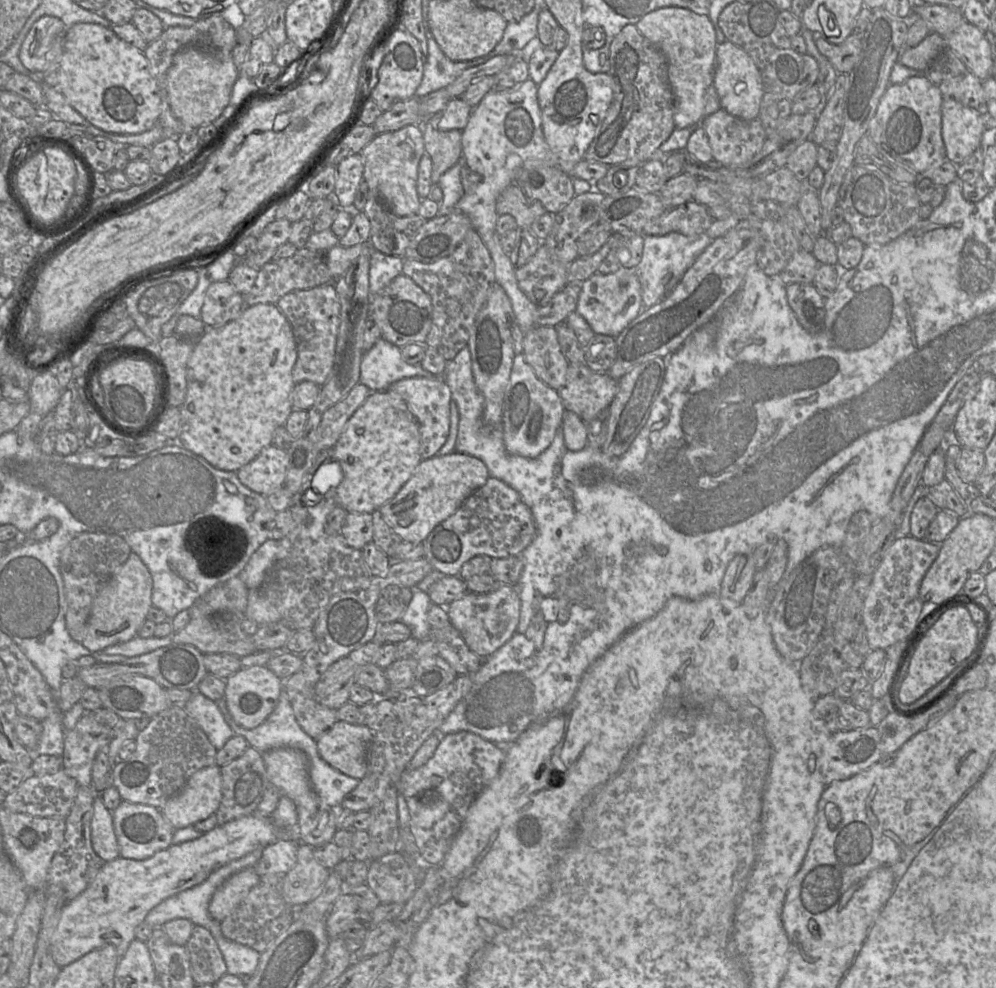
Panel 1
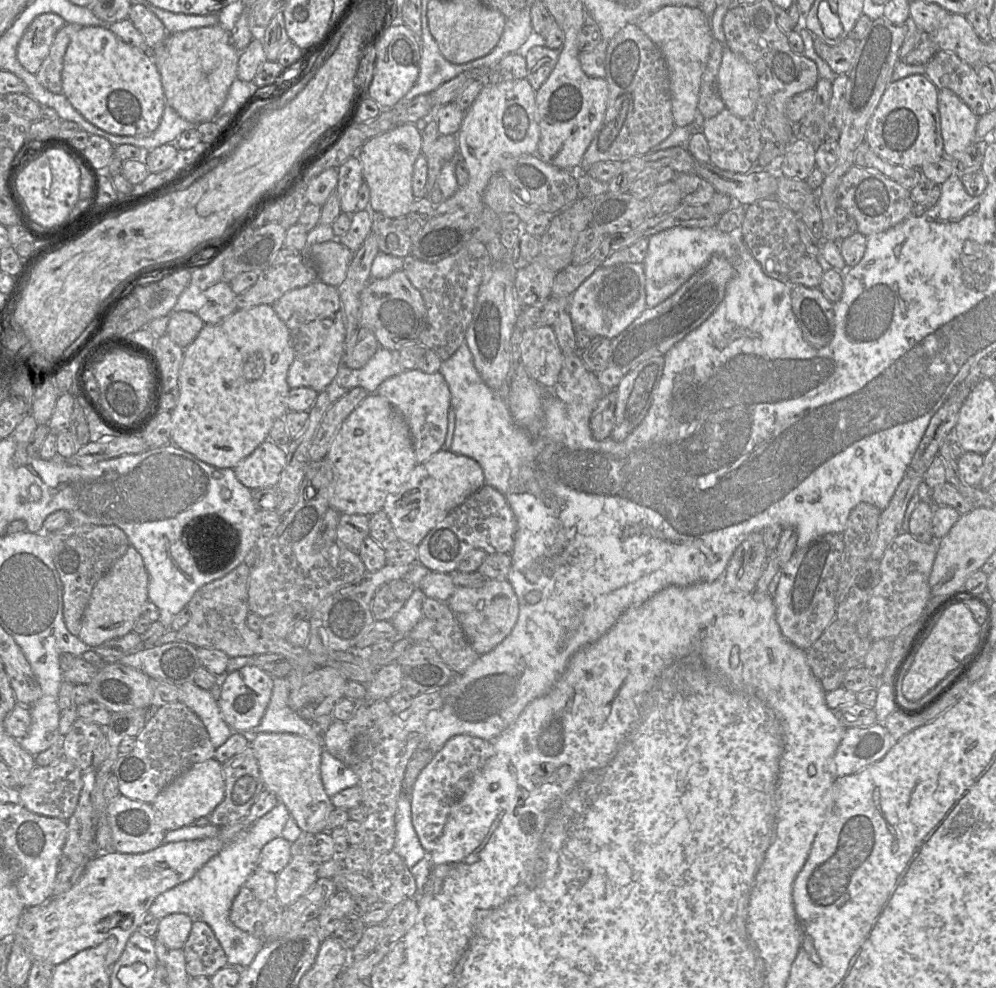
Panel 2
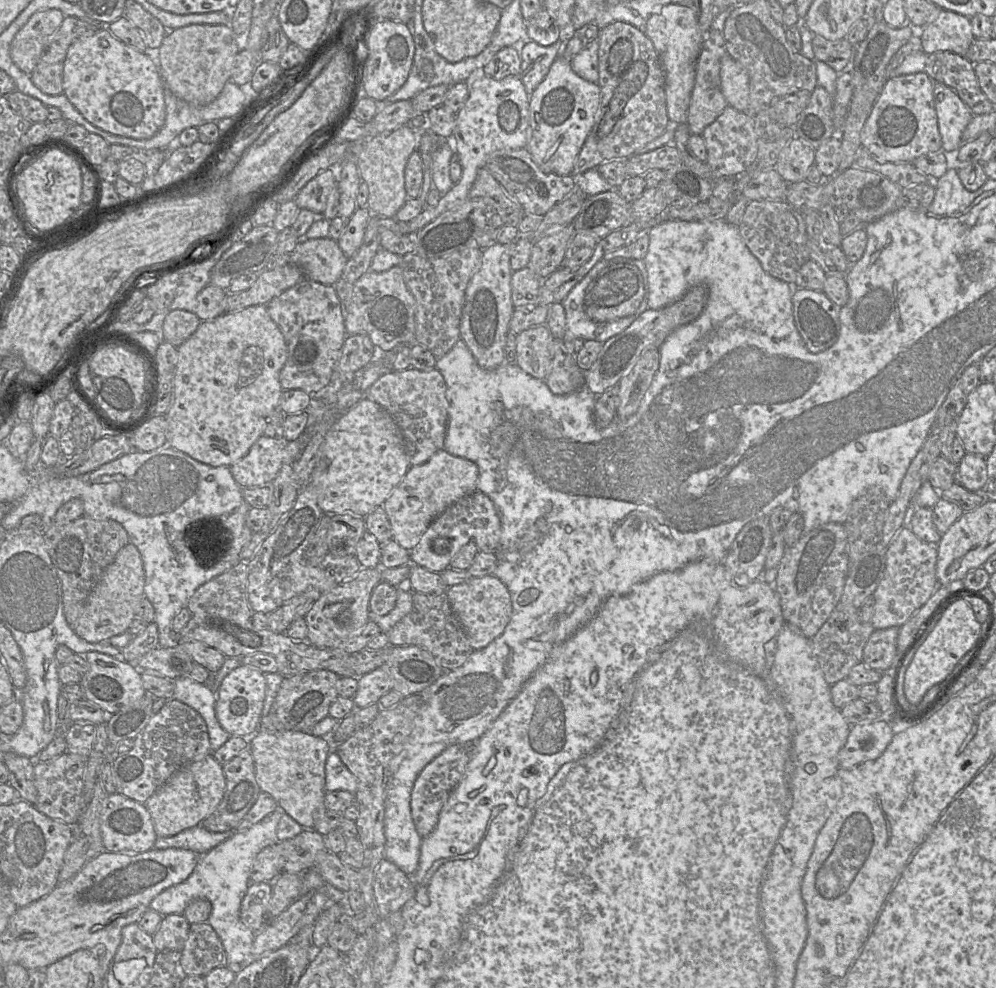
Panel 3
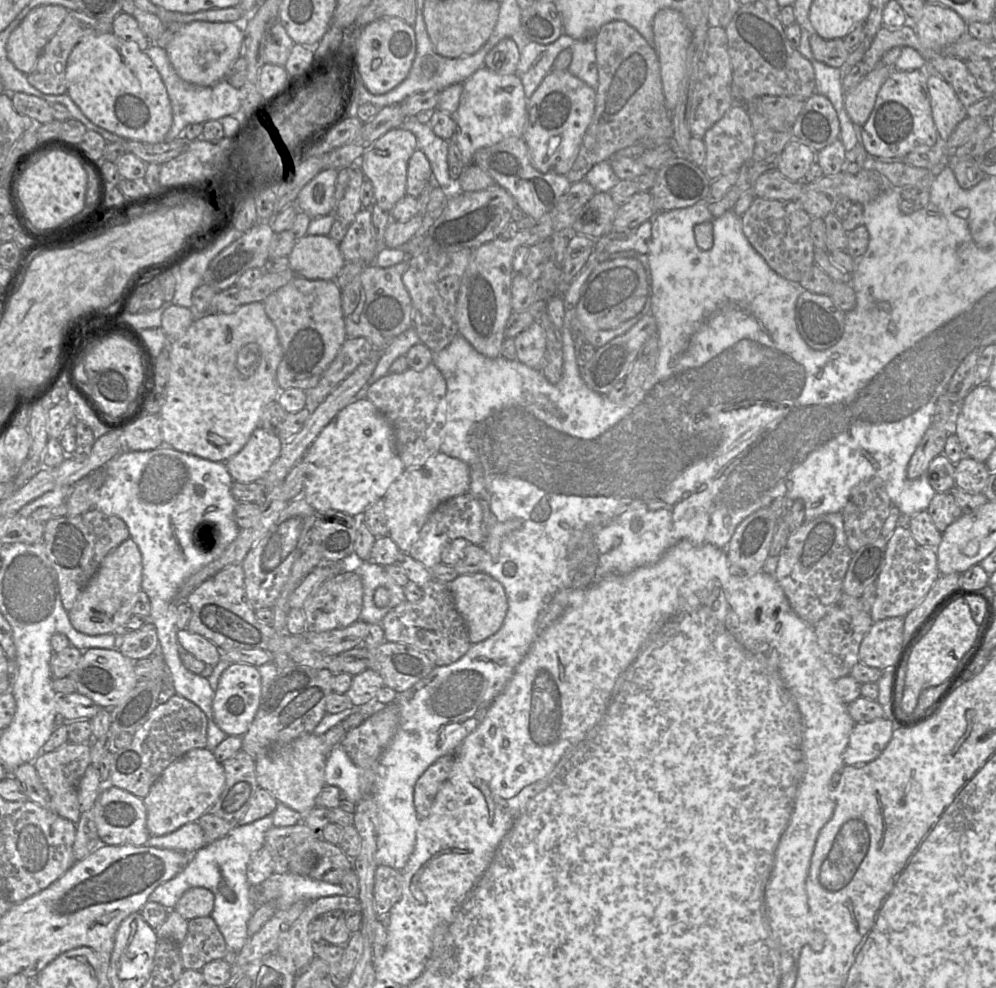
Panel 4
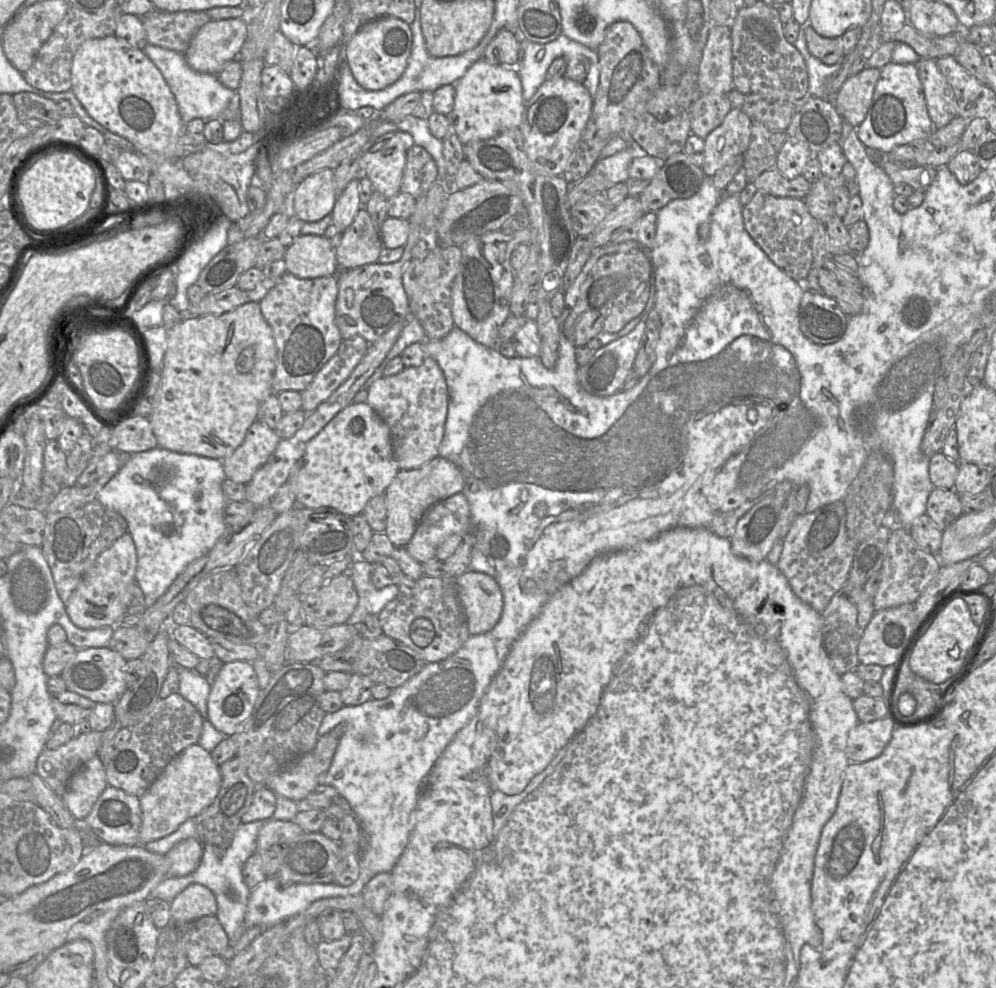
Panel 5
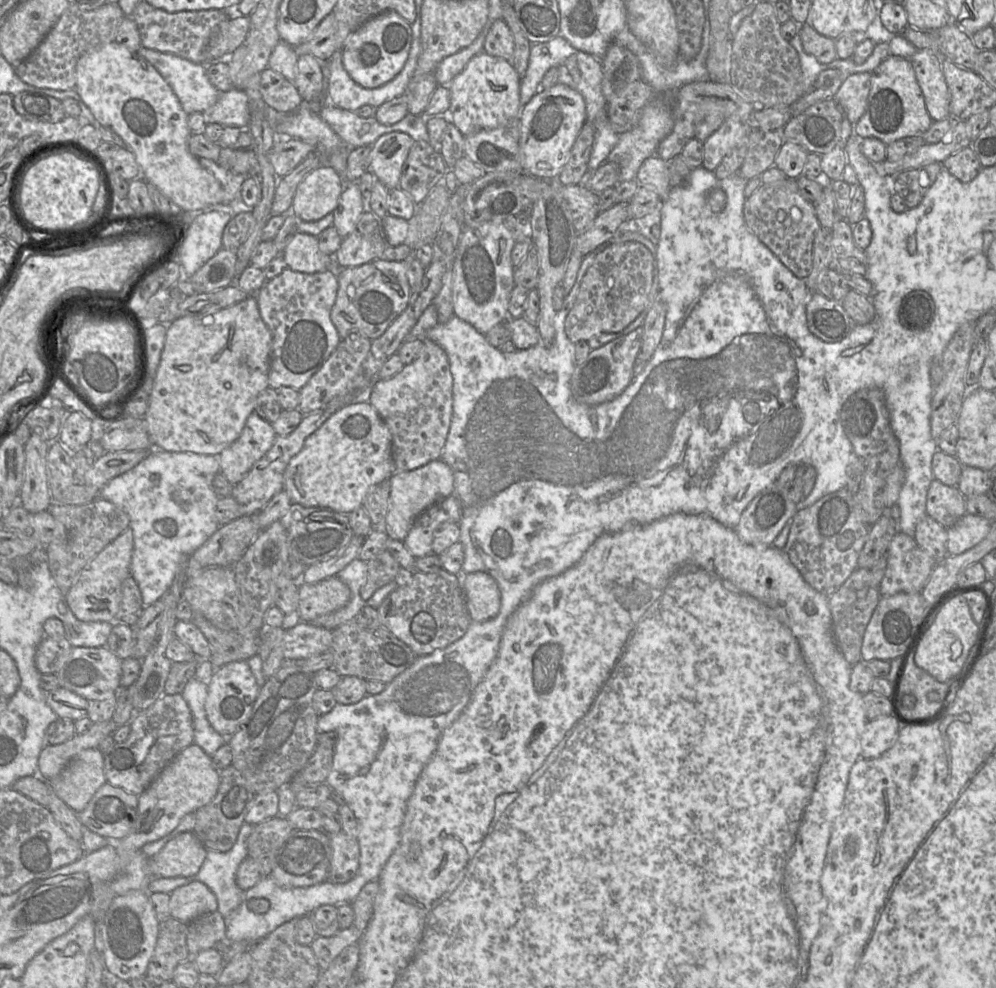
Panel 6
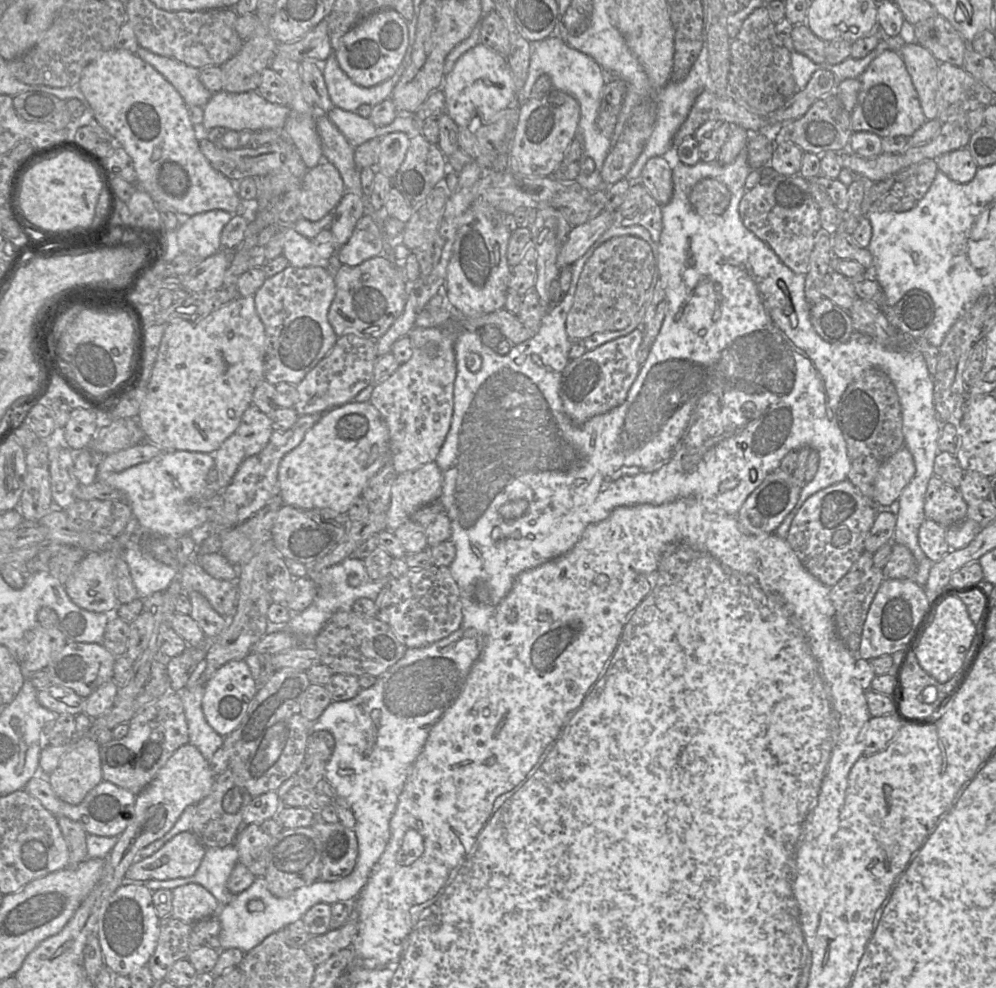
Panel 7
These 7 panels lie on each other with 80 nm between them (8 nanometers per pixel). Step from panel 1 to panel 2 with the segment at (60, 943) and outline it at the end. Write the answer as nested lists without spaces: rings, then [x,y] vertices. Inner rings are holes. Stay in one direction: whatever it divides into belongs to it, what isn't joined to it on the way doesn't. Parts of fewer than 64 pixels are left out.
[[[236,823],[220,828],[216,837],[163,843],[145,853],[100,853],[88,863],[80,879],[70,890],[51,897],[42,905],[25,909],[20,917],[14,940],[23,945],[33,961],[45,961],[56,966],[80,951],[95,948],[108,938],[114,937],[116,945],[110,948],[105,958],[105,964],[112,970],[113,965],[123,953],[128,939],[137,931],[154,900],[165,891],[190,880],[212,857],[246,828],[248,827],[242,823]]]

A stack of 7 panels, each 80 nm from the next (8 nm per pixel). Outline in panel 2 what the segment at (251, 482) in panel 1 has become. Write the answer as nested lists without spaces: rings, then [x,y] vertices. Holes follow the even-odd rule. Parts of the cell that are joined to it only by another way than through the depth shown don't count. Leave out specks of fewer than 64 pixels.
[[[267,439],[233,470],[238,481],[250,490],[275,487],[286,459],[286,448],[280,448]]]

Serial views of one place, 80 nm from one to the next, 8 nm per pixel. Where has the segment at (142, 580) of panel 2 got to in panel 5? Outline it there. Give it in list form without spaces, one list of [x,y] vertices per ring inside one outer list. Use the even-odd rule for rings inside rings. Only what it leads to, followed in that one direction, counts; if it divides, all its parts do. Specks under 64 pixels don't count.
[[[127,532],[103,551],[84,574],[71,594],[66,610],[71,621],[82,629],[116,626],[124,616],[126,593],[136,583],[137,551],[132,535]]]

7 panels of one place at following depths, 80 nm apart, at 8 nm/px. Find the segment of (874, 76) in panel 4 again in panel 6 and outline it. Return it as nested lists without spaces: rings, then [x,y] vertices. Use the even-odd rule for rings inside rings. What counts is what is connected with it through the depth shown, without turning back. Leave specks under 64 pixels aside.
[[[855,73],[847,77],[834,96],[834,100],[853,125],[867,109],[870,88],[871,73]]]

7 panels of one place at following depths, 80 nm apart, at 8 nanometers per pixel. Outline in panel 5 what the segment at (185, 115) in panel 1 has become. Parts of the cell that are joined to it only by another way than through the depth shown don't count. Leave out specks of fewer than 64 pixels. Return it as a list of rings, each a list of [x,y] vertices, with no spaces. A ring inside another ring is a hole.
[[[246,17],[210,20],[194,34],[184,52],[185,60],[197,72],[217,74],[228,61],[237,58],[246,36]]]

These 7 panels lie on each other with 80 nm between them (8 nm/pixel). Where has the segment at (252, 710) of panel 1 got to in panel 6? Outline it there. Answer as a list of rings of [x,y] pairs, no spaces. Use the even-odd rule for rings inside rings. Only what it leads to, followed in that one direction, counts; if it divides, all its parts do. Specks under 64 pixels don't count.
[[[232,661],[216,669],[208,684],[205,702],[205,711],[210,725],[225,737],[236,733],[250,714],[259,690],[260,687],[247,661]]]

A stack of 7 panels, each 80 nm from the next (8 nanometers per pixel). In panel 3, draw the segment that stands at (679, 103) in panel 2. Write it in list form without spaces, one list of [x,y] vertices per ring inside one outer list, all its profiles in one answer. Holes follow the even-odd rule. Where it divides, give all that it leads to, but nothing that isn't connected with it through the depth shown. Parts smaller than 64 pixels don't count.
[[[679,4],[664,5],[647,20],[645,34],[653,43],[664,70],[669,120],[671,124],[685,123],[695,83],[696,64],[704,42],[697,14],[691,7]]]

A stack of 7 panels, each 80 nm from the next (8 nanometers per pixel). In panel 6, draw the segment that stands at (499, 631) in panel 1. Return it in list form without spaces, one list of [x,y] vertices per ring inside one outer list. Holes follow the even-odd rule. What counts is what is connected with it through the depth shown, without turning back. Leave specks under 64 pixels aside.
[[[472,572],[462,577],[467,609],[473,621],[483,622],[496,617],[501,594],[496,580],[485,572]]]

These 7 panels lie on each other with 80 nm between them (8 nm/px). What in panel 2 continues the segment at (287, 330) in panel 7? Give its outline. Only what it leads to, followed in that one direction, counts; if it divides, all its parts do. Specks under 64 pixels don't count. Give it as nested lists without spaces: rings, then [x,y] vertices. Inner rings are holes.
[[[317,280],[285,293],[271,306],[291,335],[294,360],[288,370],[288,386],[290,389],[308,387],[322,392],[334,380],[343,362],[346,330],[337,287]]]

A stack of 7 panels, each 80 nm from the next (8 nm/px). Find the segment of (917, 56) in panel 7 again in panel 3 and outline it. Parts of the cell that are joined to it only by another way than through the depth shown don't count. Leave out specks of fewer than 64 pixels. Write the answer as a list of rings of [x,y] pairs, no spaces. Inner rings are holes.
[[[934,82],[934,105],[944,152],[957,150],[973,113],[950,87]]]

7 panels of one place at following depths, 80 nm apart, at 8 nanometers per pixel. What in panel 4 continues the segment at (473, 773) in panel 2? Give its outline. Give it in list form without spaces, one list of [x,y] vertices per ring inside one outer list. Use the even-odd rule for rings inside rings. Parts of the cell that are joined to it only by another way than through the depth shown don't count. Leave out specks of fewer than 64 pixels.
[[[455,754],[439,757],[419,777],[414,786],[414,806],[419,819],[427,817],[435,797],[448,779],[454,765]]]

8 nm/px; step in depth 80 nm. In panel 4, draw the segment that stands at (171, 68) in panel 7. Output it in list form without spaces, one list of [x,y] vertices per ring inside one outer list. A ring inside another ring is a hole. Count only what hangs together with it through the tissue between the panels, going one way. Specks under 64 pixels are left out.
[[[150,44],[144,52],[156,66],[166,87],[172,107],[172,125],[165,136],[165,141],[163,142],[171,142],[178,138],[180,132],[189,124],[204,124],[207,121],[219,120],[225,116],[240,116],[240,91],[229,84],[226,79],[223,79],[209,87],[191,84],[178,76],[163,47],[160,47],[157,44]]]

